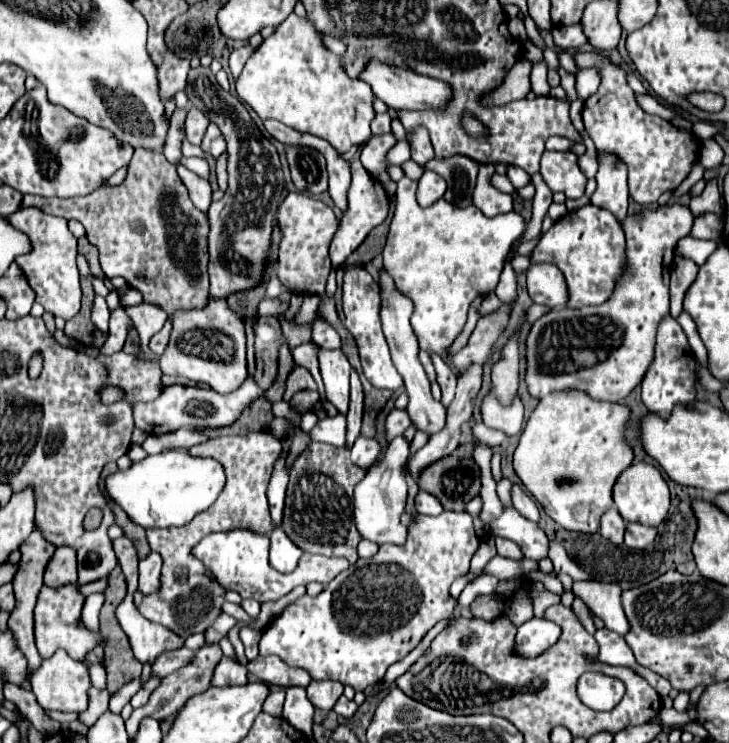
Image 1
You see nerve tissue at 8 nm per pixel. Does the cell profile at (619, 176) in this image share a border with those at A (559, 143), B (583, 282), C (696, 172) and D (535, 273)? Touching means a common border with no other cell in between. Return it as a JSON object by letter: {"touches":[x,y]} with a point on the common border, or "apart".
{"A":"apart","B":{"touches":[608,211]},"C":"apart","D":"apart"}

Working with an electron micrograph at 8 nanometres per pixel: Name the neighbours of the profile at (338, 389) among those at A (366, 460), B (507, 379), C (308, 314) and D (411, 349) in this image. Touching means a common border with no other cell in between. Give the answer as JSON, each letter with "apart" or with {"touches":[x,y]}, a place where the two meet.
{"A":"apart","B":"apart","C":"apart","D":"apart"}

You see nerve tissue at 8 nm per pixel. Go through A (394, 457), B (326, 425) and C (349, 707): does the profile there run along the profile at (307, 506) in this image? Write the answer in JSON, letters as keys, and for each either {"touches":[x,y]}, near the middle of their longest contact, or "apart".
{"A":{"touches":[353,506]},"B":{"touches":[328,443]},"C":"apart"}

